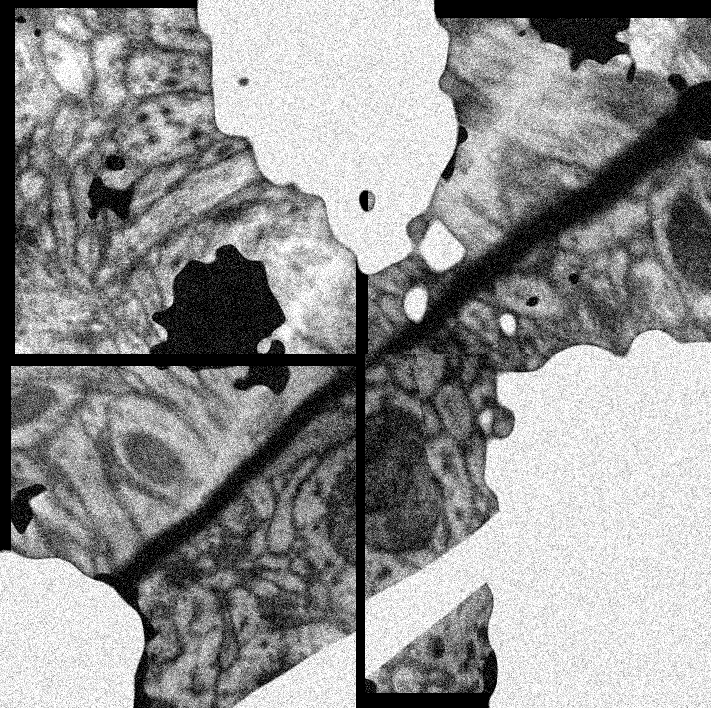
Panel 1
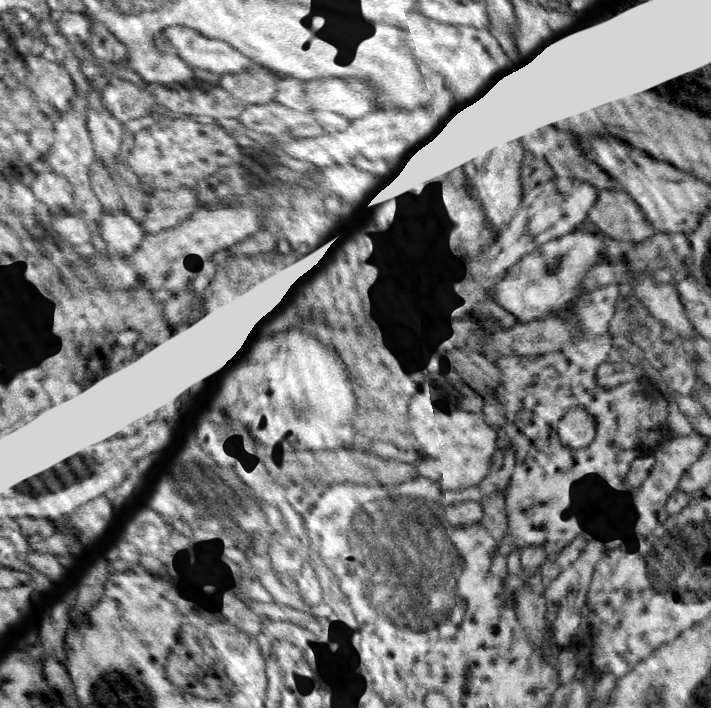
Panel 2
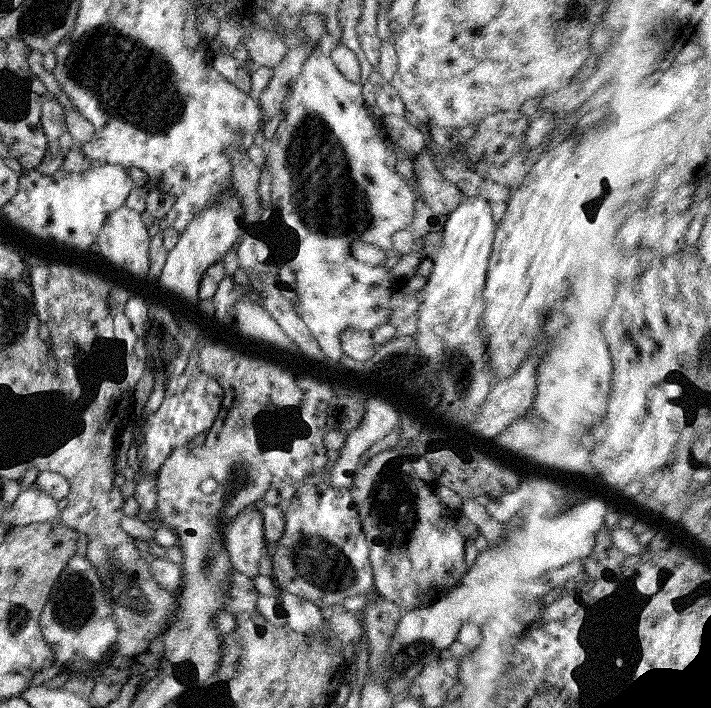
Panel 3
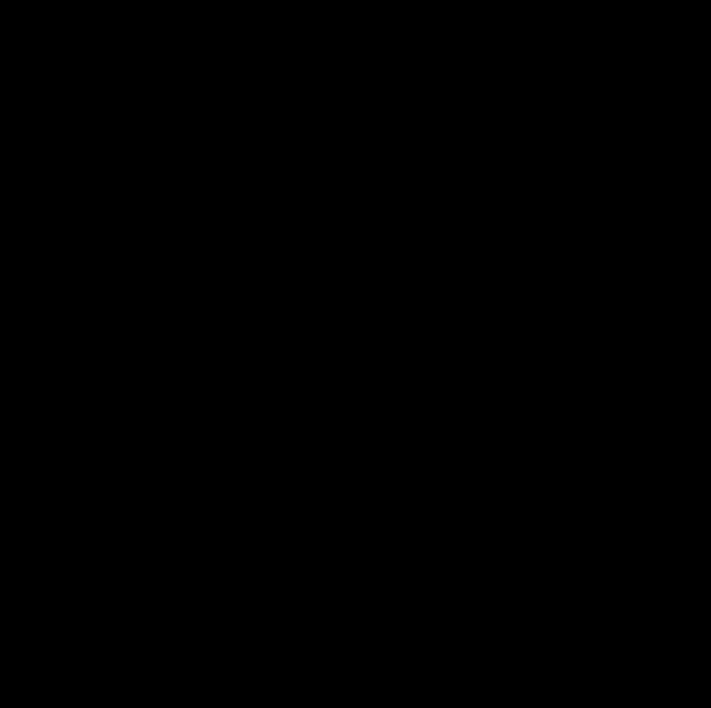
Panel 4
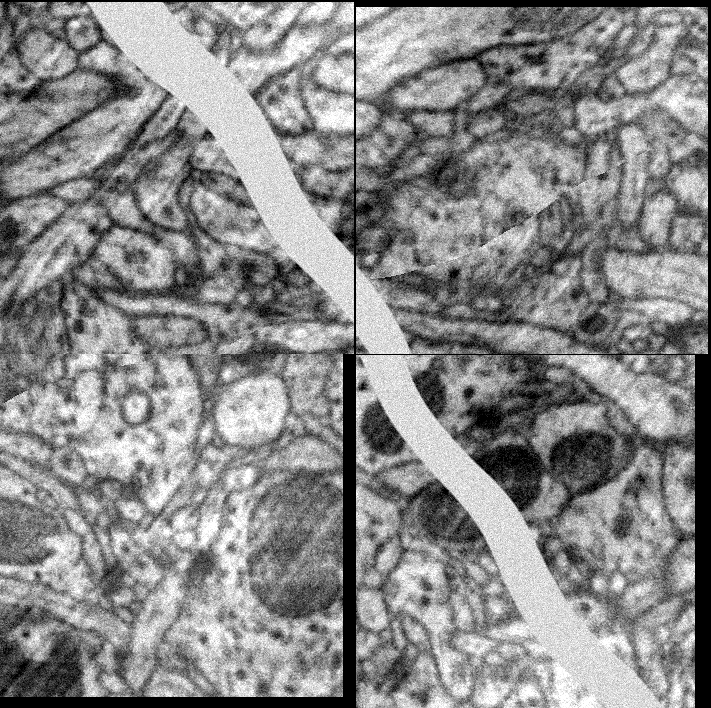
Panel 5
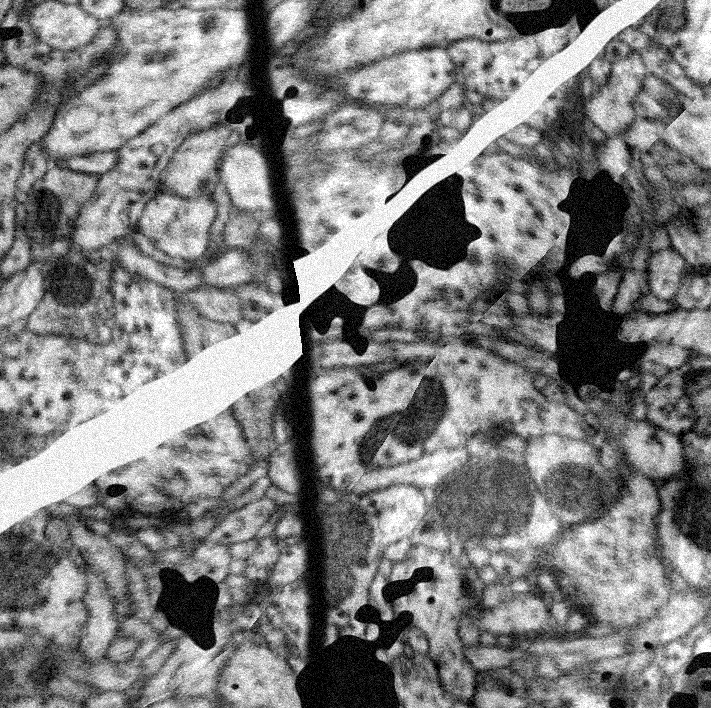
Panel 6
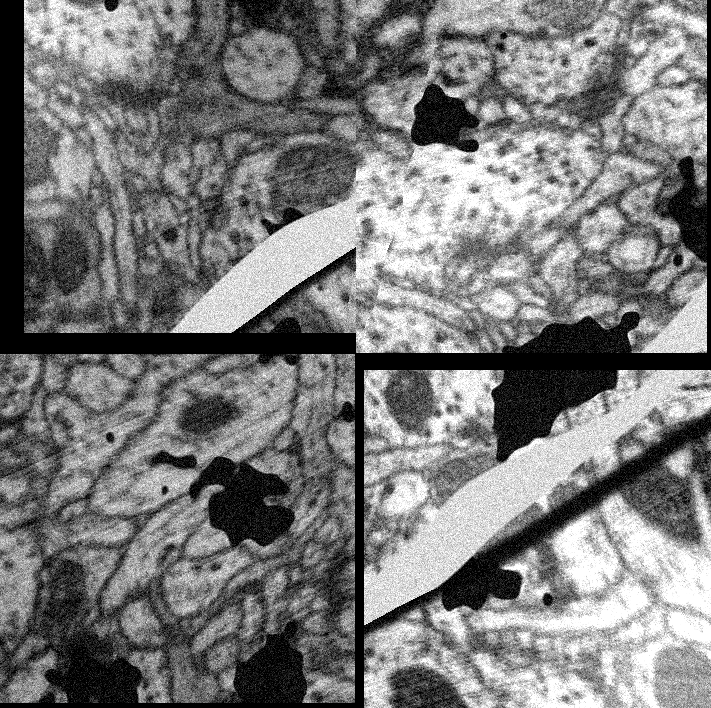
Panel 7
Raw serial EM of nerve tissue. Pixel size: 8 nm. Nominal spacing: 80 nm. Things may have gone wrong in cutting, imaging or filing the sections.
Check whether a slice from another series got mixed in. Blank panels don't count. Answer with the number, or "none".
3

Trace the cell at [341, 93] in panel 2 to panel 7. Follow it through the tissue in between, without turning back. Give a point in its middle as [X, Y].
[348, 440]

